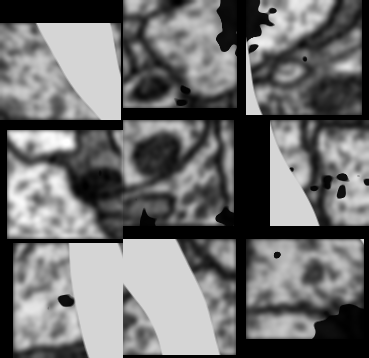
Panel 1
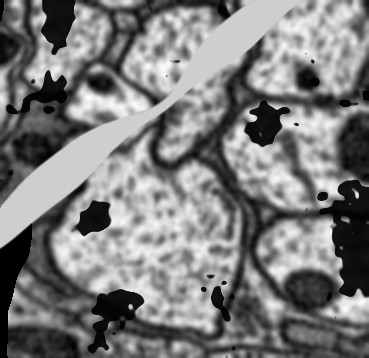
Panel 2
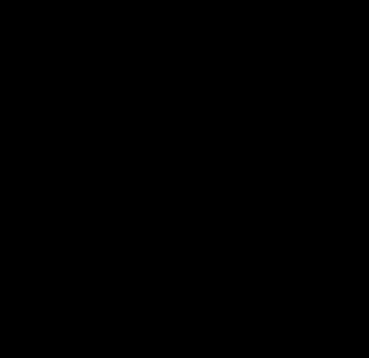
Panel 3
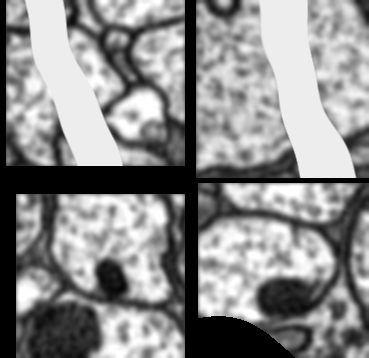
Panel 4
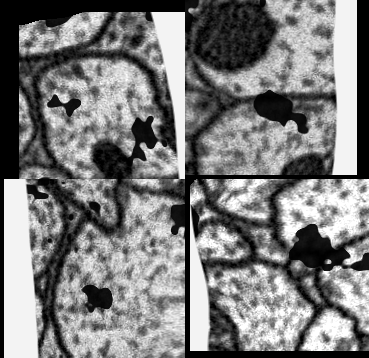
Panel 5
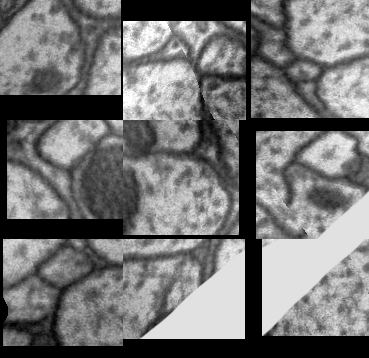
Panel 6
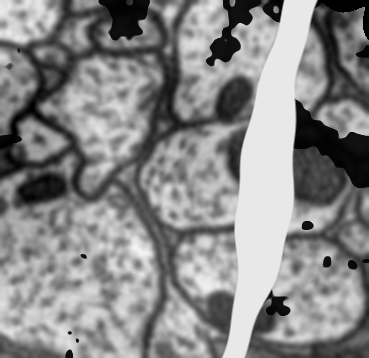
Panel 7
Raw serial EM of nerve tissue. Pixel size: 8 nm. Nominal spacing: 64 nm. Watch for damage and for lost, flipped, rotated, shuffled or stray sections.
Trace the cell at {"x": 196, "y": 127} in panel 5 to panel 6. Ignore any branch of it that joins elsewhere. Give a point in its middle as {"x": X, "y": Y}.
{"x": 65, "y": 268}

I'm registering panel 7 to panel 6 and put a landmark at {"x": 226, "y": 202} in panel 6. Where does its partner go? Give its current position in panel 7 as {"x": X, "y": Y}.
{"x": 145, "y": 175}

